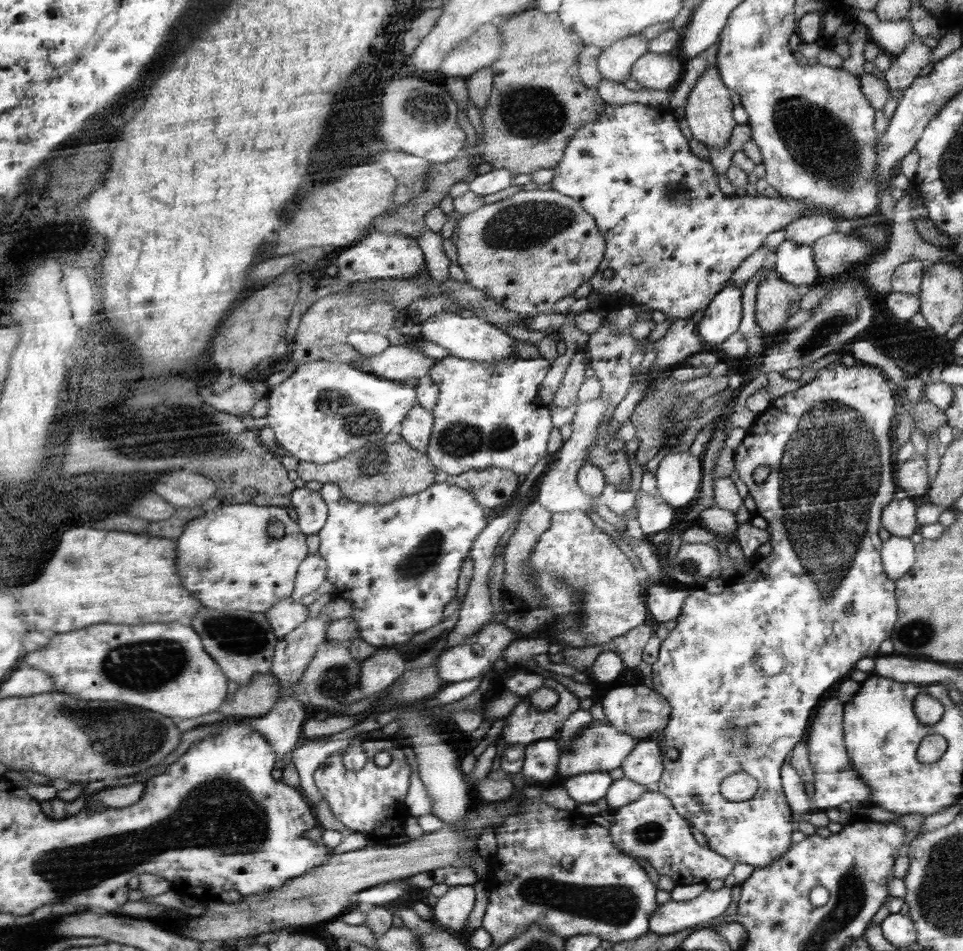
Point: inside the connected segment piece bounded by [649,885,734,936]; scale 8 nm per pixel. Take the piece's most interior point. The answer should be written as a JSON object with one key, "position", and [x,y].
{"position":[673,916]}

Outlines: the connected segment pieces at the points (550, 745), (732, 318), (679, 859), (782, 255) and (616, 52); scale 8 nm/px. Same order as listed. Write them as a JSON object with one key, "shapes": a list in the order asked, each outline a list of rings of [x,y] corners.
{"shapes":[[[[546,739],[525,746],[525,758],[522,772],[536,783],[547,785],[548,781],[558,775],[562,750],[557,739]]],[[[731,282],[726,283],[703,314],[701,322],[697,324],[698,334],[707,347],[715,348],[722,344],[728,336],[732,336],[738,330],[738,326],[741,326],[740,318],[744,315],[744,306],[740,306],[740,288]]],[[[646,792],[641,799],[636,800],[626,807],[613,810],[614,823],[609,826],[609,832],[613,837],[613,843],[617,845],[628,856],[636,858],[644,858],[646,862],[650,862],[650,866],[658,871],[659,876],[668,876],[676,885],[679,884],[705,884],[711,880],[725,880],[733,872],[735,863],[725,856],[714,852],[710,847],[704,847],[700,842],[696,841],[692,835],[692,829],[681,813],[676,810],[676,806],[672,805],[669,798],[664,793]]],[[[785,241],[775,250],[774,270],[782,280],[804,290],[821,283],[822,277],[816,265],[813,246]]],[[[641,33],[632,35],[603,49],[597,65],[604,79],[624,83],[631,78],[634,63],[648,52],[649,40]]]]}

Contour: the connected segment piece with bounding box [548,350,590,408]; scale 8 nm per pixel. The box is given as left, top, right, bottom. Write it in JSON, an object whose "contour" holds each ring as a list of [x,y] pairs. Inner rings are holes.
{"contour":[[[582,350],[572,356],[549,408],[568,408],[577,402],[580,387],[585,381],[584,371],[589,367],[589,362],[588,354]]]}

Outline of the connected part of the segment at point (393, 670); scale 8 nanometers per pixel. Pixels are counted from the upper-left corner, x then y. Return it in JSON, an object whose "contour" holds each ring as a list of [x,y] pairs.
{"contour":[[[378,652],[361,662],[361,686],[362,693],[366,697],[384,692],[396,683],[408,669],[404,658],[394,652]]]}

